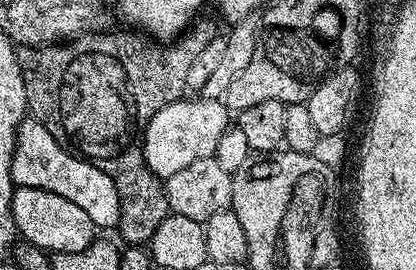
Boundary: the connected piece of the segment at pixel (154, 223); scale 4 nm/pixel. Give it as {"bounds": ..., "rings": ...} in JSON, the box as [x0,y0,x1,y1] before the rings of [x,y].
{"bounds":[16,19,218,246],"rings":[[[193,19],[190,27],[175,42],[157,46],[143,35],[127,36],[124,32],[101,30],[85,32],[58,44],[17,47],[16,57],[22,70],[26,86],[26,102],[31,119],[42,122],[71,156],[88,160],[98,170],[110,174],[114,186],[118,186],[120,199],[120,223],[118,233],[128,246],[144,246],[151,241],[154,230],[169,216],[168,203],[164,201],[164,184],[144,164],[142,137],[144,128],[162,110],[185,95],[188,83],[186,74],[190,65],[198,58],[199,52],[218,35],[208,20]]]}

